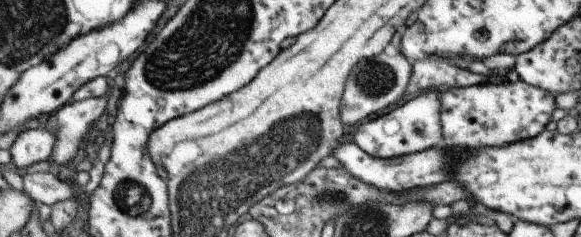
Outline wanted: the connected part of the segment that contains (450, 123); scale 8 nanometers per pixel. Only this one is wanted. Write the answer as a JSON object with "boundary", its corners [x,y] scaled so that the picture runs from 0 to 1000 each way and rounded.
{"boundary":[[[869,333],[866,350],[855,350],[855,359],[849,359],[849,350],[842,350],[840,342],[835,350],[824,350],[816,363],[804,363],[799,371],[768,371],[759,380],[759,578],[762,578],[761,608],[762,612],[776,612],[783,608],[792,616],[793,624],[826,624],[826,620],[862,620],[864,612],[873,612],[874,603],[886,603],[886,595],[900,595],[902,586],[917,586],[921,570],[928,570],[931,553],[938,549],[938,527],[947,511],[947,489],[952,464],[959,460],[955,447],[955,405],[952,392],[941,392],[938,376],[931,376],[928,367],[917,367],[917,359],[910,359],[904,350],[904,342],[897,342],[897,333],[890,333],[880,350],[880,342]]]}

